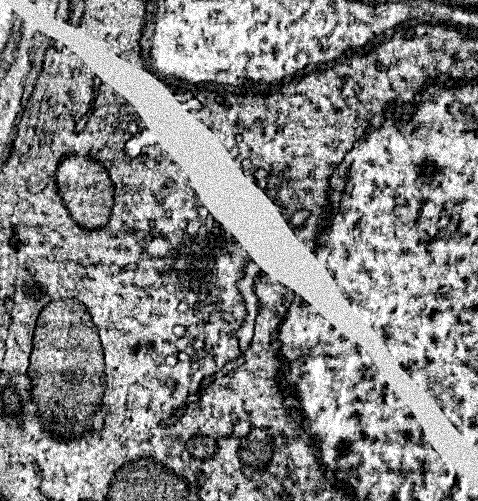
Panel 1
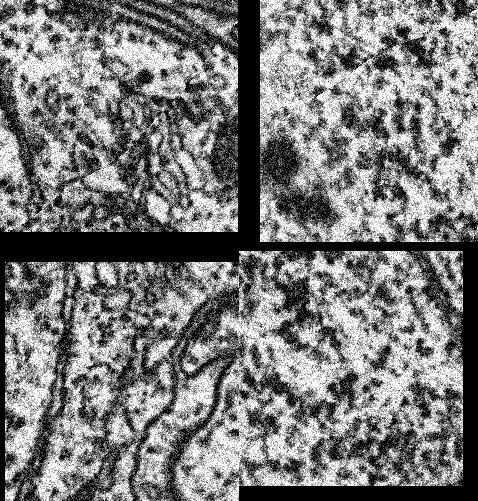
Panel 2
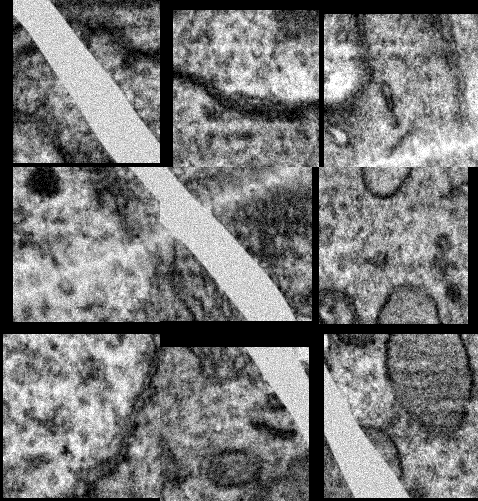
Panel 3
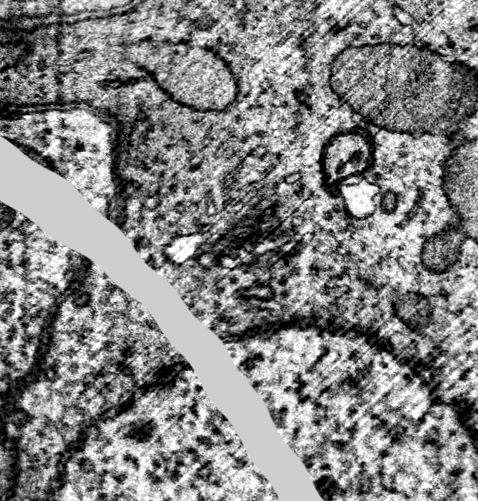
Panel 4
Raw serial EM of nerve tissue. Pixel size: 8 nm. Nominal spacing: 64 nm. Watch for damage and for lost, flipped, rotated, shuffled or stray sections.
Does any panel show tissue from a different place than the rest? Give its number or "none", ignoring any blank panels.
2

